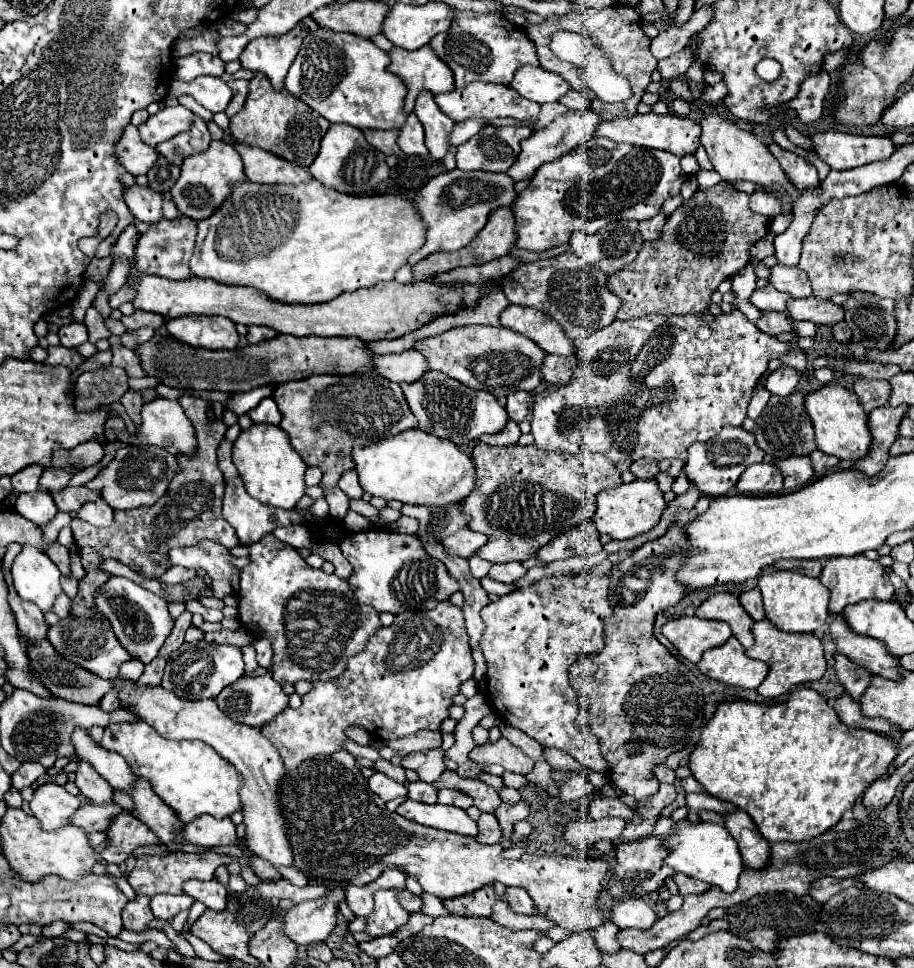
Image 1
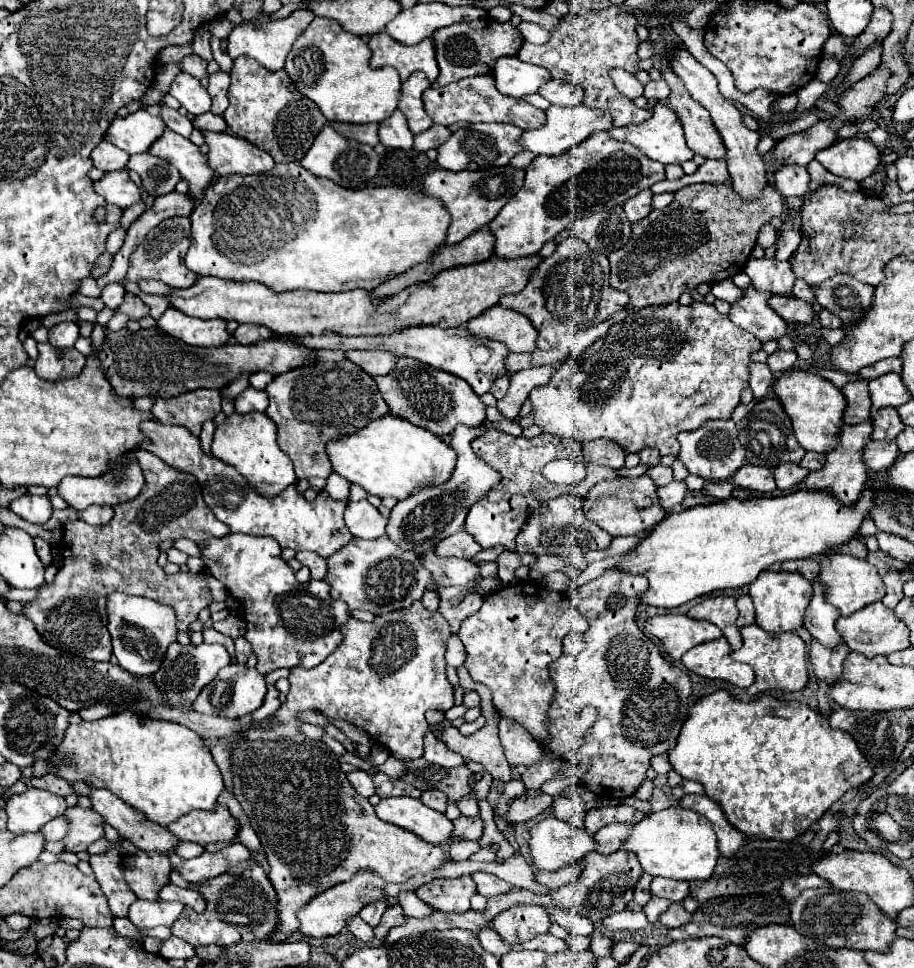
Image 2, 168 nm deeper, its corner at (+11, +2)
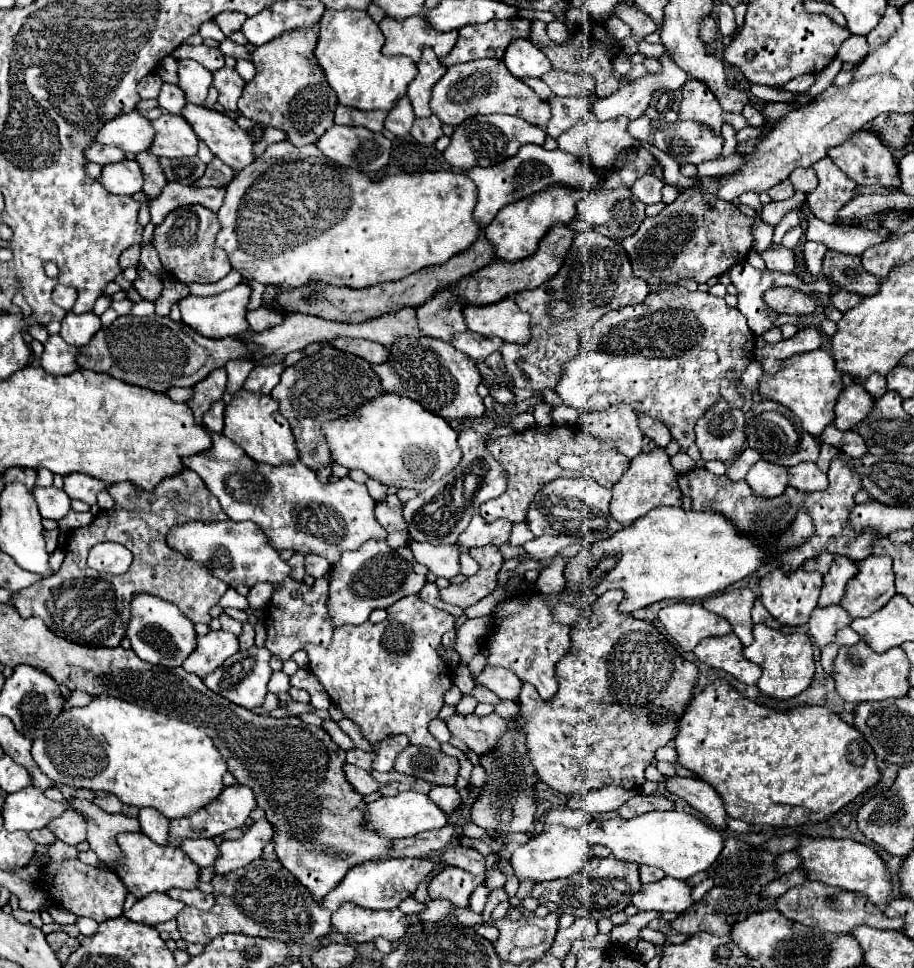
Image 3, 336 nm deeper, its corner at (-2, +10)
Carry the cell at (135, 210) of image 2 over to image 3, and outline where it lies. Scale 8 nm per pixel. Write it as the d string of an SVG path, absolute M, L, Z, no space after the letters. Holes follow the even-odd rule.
M143 152L143 154L137 154L135 158L143 170L143 192L149 196L149 198L157 198L161 194L161 190L165 188L167 184L167 178L163 174L163 168L159 166L159 158L151 152Z

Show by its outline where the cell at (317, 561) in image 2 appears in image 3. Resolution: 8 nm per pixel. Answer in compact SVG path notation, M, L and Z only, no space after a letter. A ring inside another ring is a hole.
M315 554L305 556L305 574L313 576L313 578L321 578L327 570L329 570L329 566L327 566L325 558L315 556Z

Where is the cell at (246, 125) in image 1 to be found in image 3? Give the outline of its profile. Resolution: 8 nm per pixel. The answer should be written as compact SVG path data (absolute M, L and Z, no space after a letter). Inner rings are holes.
M319 22L311 26L311 30L289 30L287 34L281 34L273 42L267 42L259 46L253 52L253 64L257 68L255 78L245 86L243 96L239 98L239 114L245 118L261 124L261 126L273 126L287 132L287 140L295 146L305 146L317 142L325 130L333 124L333 112L337 108L335 92L331 90L319 62L315 62L315 42L319 40Z

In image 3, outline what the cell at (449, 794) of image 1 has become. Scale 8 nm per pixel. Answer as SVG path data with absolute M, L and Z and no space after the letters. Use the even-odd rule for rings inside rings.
M433 786L433 790L427 794L431 798L431 802L435 802L447 816L453 814L459 804L461 804L461 798L459 798L459 792L453 788L453 786Z

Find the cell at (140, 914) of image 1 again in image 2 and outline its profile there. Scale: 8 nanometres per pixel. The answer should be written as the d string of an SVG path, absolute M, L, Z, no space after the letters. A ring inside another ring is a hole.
M116 848L90 856L90 866L96 880L102 886L102 892L108 898L110 910L114 916L128 916L130 904L136 900L136 894L126 886L124 870L120 868L120 854Z

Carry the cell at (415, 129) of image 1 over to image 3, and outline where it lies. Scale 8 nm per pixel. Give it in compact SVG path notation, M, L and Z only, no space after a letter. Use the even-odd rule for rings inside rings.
M405 96L397 102L397 106L393 110L387 112L385 128L391 130L395 136L405 136L405 134L409 134L413 120L415 120L415 114L413 114L413 108L411 108L411 102Z

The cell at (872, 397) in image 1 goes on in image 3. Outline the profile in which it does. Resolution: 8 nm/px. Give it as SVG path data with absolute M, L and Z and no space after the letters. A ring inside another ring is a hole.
M853 382L845 386L835 406L833 426L839 430L853 430L857 422L861 422L869 414L871 406L873 406L873 398L867 394L867 390L861 384Z

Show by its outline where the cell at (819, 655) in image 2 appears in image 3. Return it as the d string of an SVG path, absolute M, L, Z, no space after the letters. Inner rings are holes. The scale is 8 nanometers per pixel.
M817 606L811 612L811 618L807 622L811 636L815 638L819 648L825 648L829 642L833 642L835 632L851 622L849 614L841 606Z

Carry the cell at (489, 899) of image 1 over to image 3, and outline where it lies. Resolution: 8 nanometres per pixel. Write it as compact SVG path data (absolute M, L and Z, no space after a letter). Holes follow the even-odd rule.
M445 866L433 880L429 882L431 898L447 898L453 906L467 908L471 892L483 884L483 876L473 876L461 868Z

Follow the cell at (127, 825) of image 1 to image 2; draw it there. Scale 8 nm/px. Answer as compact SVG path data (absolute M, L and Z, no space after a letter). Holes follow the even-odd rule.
M72 806L64 812L64 816L70 820L70 830L64 838L64 848L70 852L88 850L90 844L104 838L104 818L90 810Z

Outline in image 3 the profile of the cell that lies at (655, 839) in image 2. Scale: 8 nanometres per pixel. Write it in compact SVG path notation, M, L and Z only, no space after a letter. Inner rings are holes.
M677 810L647 812L631 820L593 820L591 824L587 824L585 832L591 844L607 846L615 858L623 862L657 866L667 876L673 876L677 880L687 880L693 874L707 870L723 850L723 838L717 830L703 824L697 816Z

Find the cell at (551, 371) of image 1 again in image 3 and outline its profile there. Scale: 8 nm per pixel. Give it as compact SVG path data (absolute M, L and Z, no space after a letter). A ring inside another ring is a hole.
M491 416L487 422L473 424L469 430L459 432L459 448L463 452L461 462L453 472L439 478L433 486L419 492L413 500L409 500L403 508L403 516L409 528L411 540L429 542L429 544L455 544L459 534L467 528L473 514L479 512L479 506L491 498L497 498L505 492L507 480L503 466L487 452L485 436L495 428L495 418Z

